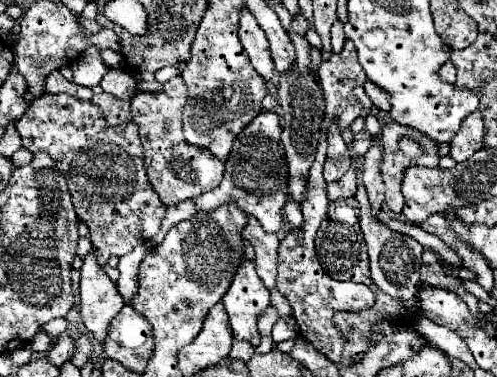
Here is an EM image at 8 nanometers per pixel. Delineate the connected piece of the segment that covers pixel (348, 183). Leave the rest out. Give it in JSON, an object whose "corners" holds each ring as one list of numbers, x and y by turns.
{"corners":[[351,167,339,181,327,185,327,197,329,201,341,199,341,197,353,197,357,189,357,167]]}

